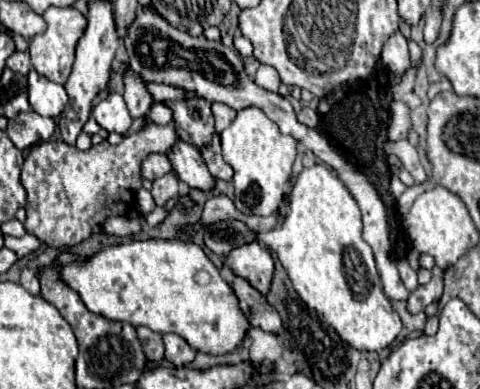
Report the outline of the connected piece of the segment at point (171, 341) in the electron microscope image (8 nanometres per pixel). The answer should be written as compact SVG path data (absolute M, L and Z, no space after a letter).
M164 334L162 340L164 340L164 348L166 348L164 358L166 358L168 362L172 362L174 366L180 368L180 366L186 366L186 364L190 364L190 362L194 360L196 350L192 350L190 344L188 344L182 336Z

